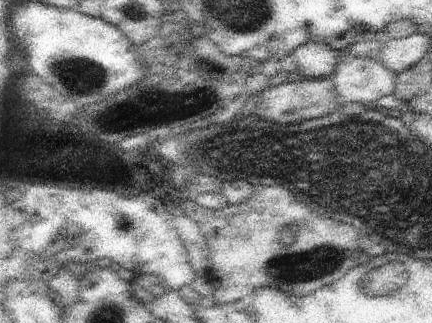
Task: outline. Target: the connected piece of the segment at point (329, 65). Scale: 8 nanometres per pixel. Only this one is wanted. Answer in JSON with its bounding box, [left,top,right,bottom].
[293,41,341,77]

